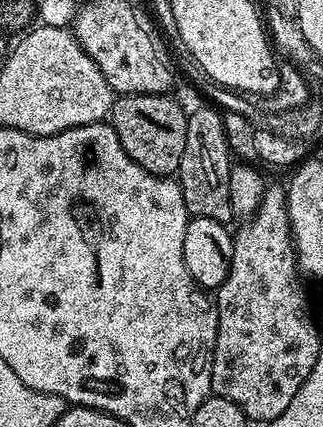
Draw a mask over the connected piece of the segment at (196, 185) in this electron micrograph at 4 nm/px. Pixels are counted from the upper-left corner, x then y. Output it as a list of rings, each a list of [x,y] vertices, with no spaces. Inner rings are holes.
[[[203,105],[207,106],[199,106],[188,113],[185,153],[181,156],[177,181],[191,218],[208,218],[227,224],[233,218],[229,200],[229,172],[233,165],[233,155],[225,136],[223,114],[211,107],[214,105]]]

